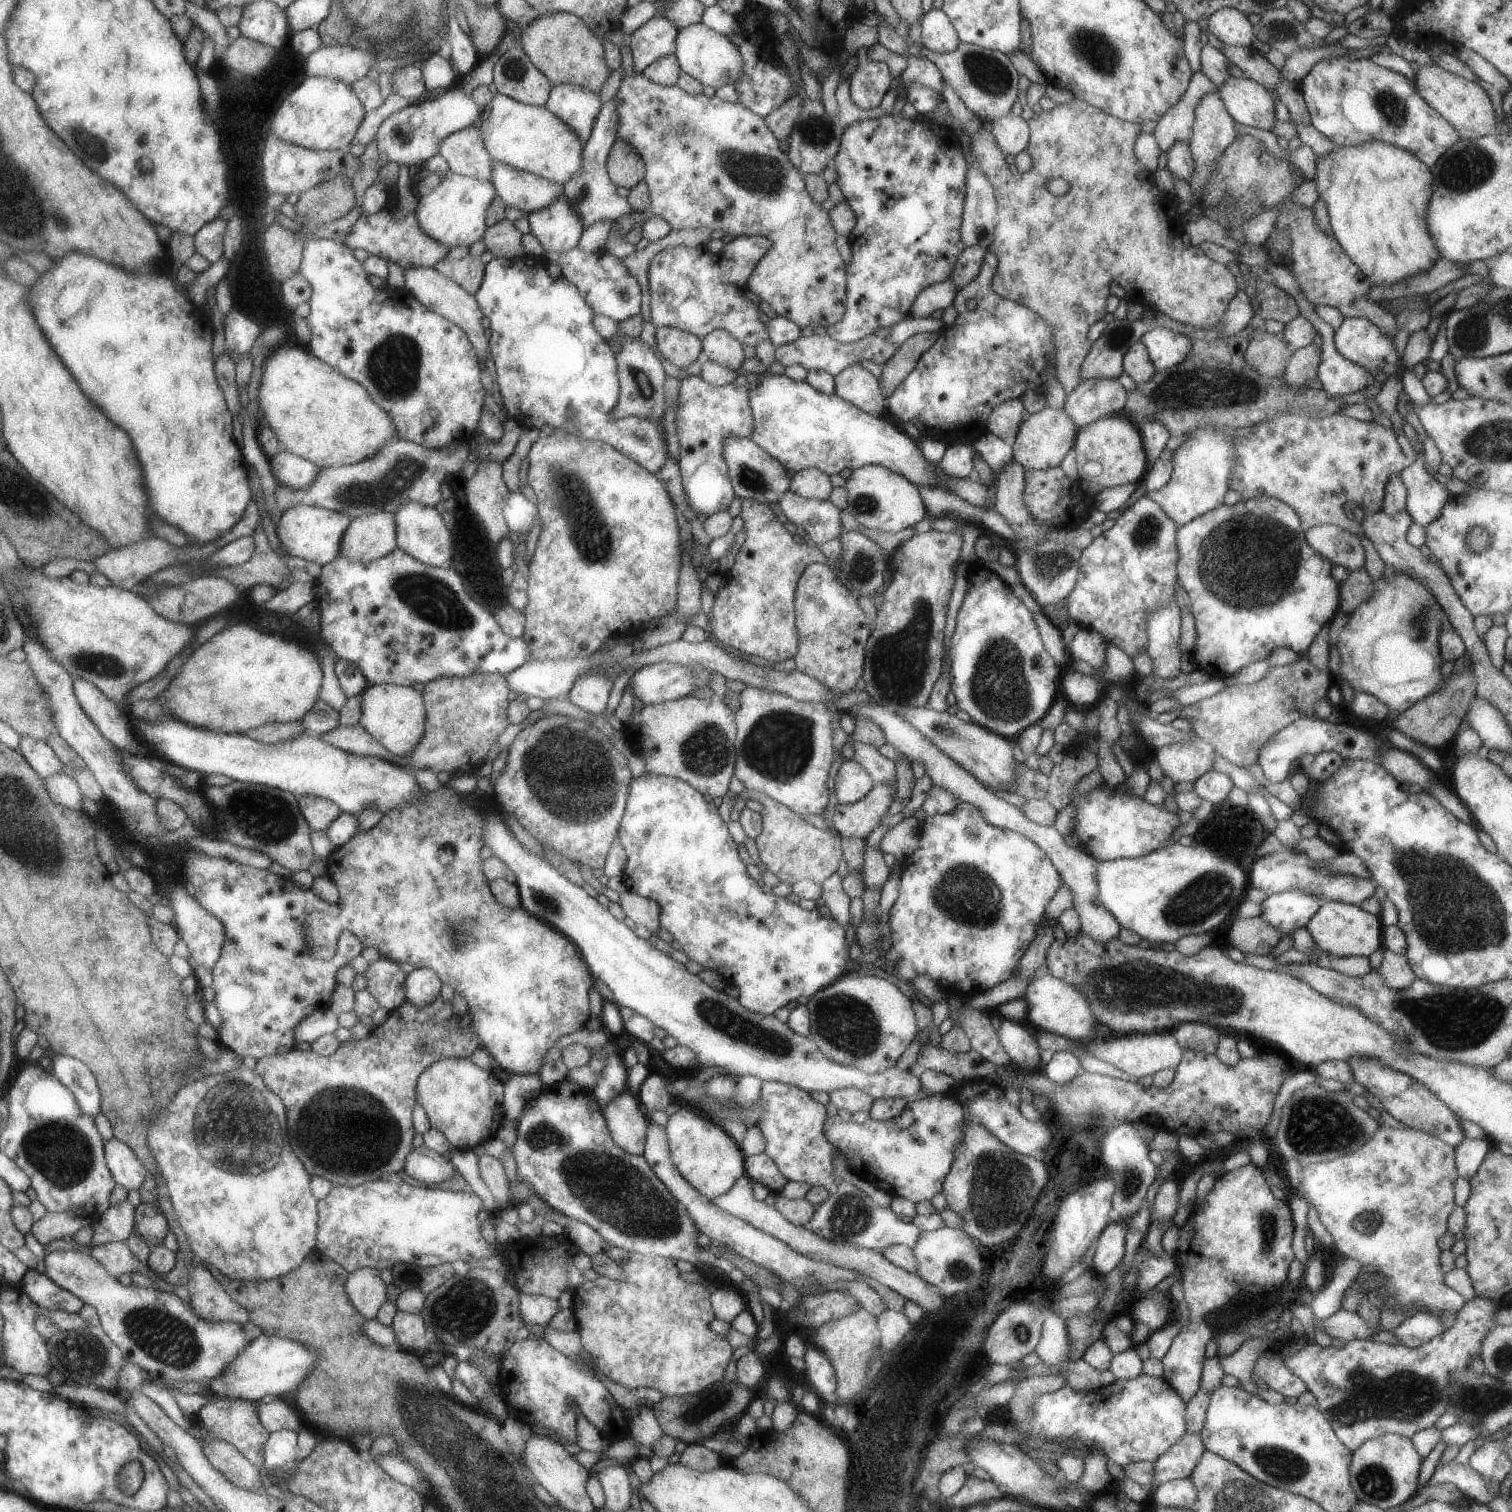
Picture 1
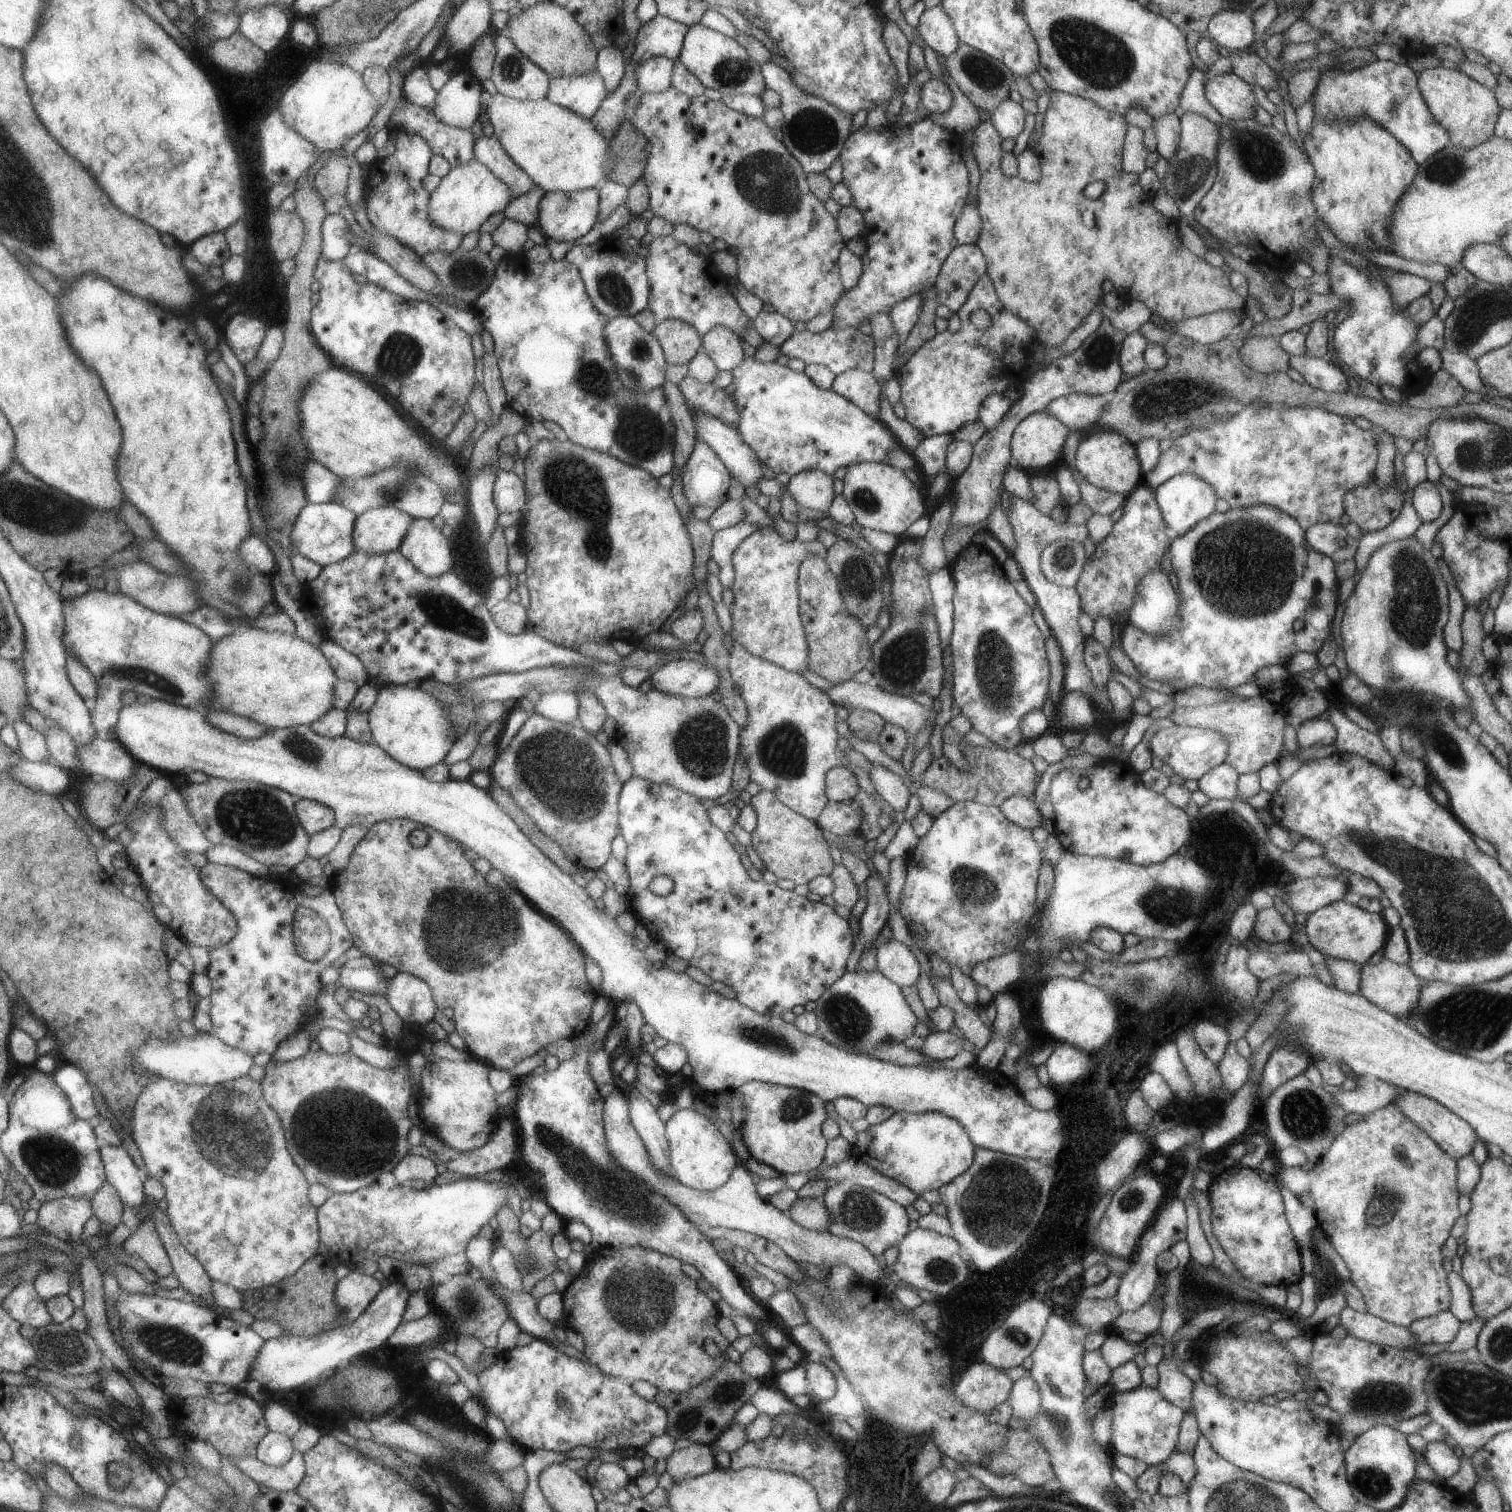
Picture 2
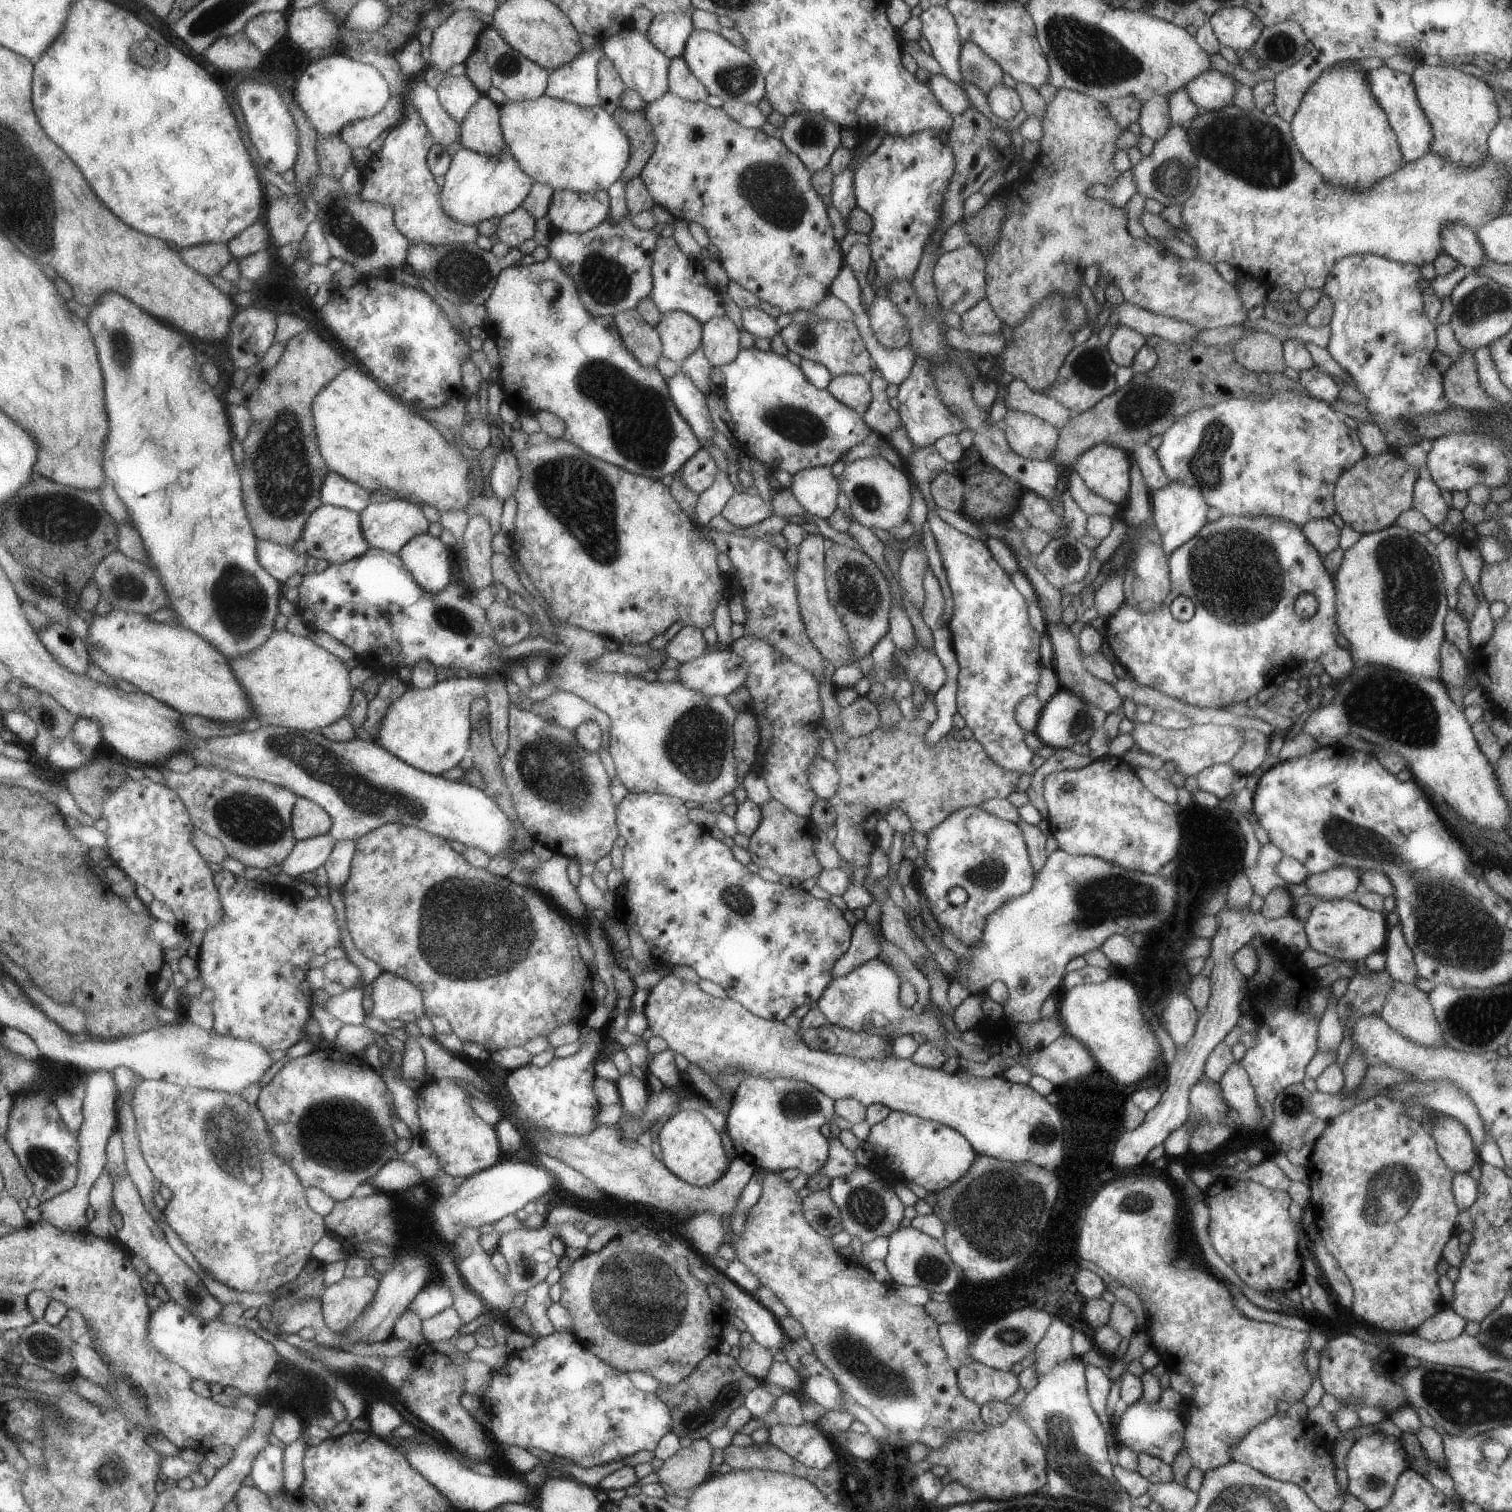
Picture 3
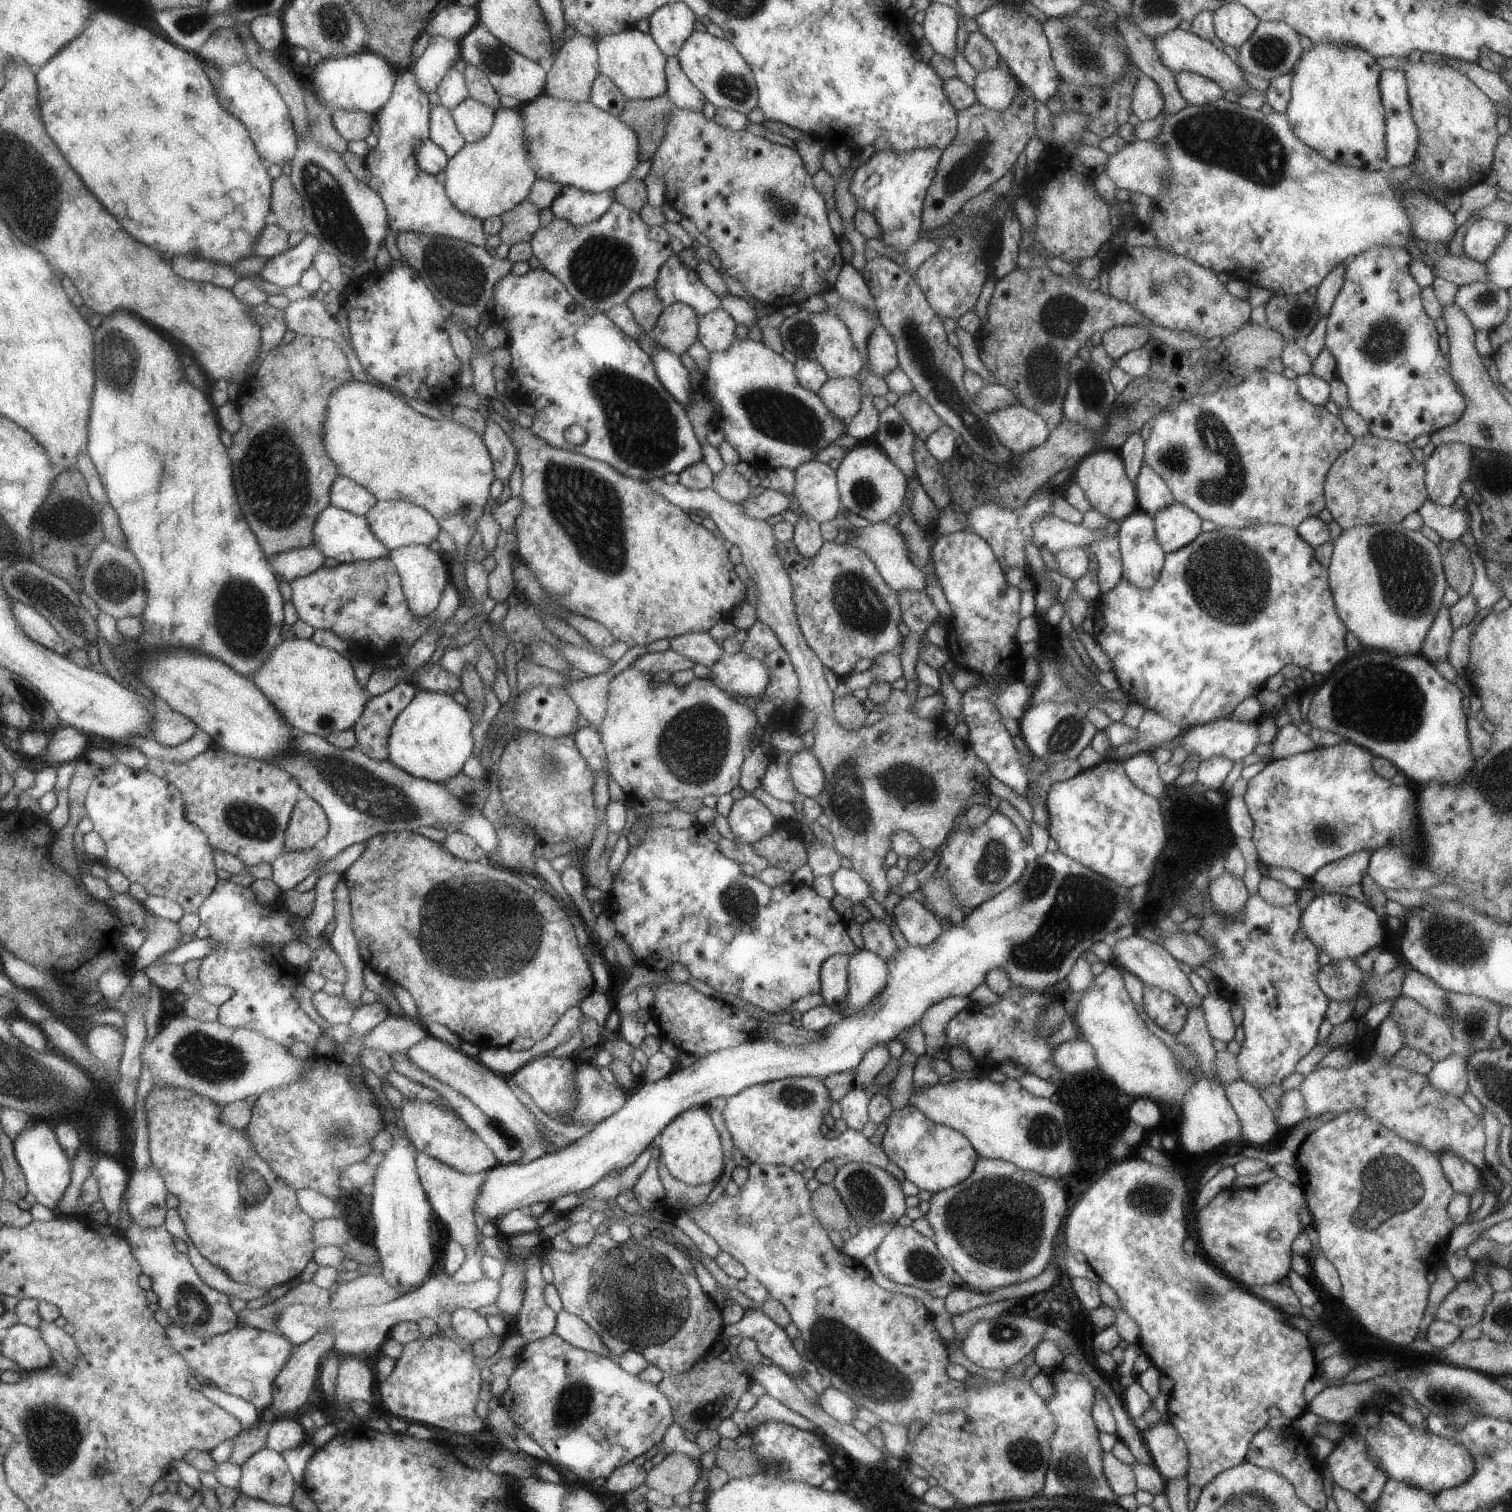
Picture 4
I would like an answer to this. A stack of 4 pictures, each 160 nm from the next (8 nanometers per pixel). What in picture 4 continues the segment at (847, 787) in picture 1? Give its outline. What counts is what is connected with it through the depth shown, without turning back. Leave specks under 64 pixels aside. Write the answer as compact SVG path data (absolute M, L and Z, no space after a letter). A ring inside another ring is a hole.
M800 751L791 756L789 773L795 789L804 796L816 798L824 789L826 777L820 761L812 751Z

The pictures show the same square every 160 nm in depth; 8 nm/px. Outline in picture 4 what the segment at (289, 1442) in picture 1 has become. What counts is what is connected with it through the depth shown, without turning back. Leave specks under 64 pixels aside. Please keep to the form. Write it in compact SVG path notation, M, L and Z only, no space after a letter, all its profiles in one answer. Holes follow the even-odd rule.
M268 1446L253 1454L241 1466L238 1490L249 1497L275 1505L290 1505L296 1488L282 1453Z

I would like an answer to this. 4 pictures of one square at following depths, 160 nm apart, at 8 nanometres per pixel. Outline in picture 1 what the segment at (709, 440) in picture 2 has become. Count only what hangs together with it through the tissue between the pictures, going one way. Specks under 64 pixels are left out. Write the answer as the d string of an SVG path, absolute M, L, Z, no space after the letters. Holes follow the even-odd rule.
M731 436L723 443L723 455L729 468L729 475L735 490L735 496L742 500L753 500L766 503L777 508L780 498L791 490L791 478L786 473L787 468L781 462L758 446L748 437Z

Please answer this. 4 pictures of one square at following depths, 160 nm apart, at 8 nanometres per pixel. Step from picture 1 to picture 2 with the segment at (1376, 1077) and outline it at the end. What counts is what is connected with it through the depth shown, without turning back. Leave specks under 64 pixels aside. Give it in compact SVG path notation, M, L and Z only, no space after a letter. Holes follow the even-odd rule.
M1406 1089L1397 1090L1396 1098L1393 1102L1410 1120L1413 1120L1434 1142L1437 1142L1445 1153L1458 1160L1461 1156L1472 1152L1473 1144L1478 1138L1473 1126L1466 1120L1454 1114L1447 1106L1436 1102L1417 1092L1407 1091Z

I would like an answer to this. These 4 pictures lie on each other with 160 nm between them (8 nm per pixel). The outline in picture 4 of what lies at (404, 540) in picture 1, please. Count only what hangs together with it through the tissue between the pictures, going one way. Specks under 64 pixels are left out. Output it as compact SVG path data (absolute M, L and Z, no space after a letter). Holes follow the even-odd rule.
M406 545L391 550L389 557L395 564L398 574L400 575L403 584L403 593L408 601L410 610L416 617L425 617L427 614L434 612L436 608L438 608L445 586L453 580L450 572L450 565L444 563L444 560L442 560L442 553L433 551L428 545Z

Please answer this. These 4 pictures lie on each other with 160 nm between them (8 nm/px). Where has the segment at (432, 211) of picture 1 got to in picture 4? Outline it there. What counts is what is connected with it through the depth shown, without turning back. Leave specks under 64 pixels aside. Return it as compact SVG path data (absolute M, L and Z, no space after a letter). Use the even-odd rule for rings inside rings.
M500 106L489 133L478 142L466 143L462 150L449 158L444 186L447 197L462 214L483 221L488 217L500 217L530 194L537 176L525 146L523 120L519 108Z

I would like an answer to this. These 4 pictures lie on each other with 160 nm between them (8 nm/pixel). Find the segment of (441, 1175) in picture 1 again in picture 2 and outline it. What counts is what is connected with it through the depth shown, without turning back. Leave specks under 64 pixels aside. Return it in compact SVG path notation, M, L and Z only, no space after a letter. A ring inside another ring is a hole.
M406 1155L392 1171L398 1184L409 1184L414 1179L424 1180L431 1185L439 1176L436 1163L429 1157Z

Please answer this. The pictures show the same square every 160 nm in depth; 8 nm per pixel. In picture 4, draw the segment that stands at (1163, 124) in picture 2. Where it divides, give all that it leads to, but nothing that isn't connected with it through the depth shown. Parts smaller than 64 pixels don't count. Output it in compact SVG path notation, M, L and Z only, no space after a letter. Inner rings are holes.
M1140 73L1135 87L1133 99L1131 102L1133 113L1141 121L1149 121L1163 113L1165 109L1165 100L1162 91L1154 79Z

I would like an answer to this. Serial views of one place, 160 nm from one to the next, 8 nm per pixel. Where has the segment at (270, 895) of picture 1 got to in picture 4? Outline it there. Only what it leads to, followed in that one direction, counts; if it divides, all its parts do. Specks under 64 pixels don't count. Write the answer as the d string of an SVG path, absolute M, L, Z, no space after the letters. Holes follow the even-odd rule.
M331 870L317 880L314 908L311 915L306 918L299 917L286 910L280 897L273 903L262 903L255 897L250 887L240 886L231 878L227 880L219 879L210 896L202 903L198 913L201 924L204 924L210 931L209 937L220 941L217 942L217 947L201 960L197 980L197 983L202 986L226 985L233 990L233 995L218 1007L217 1021L219 1023L233 1029L245 1028L258 1031L267 1039L279 1042L287 1049L294 1042L304 1042L312 1049L315 1048L318 1044L318 1038L324 1032L306 1014L306 1011L296 1000L295 992L303 982L303 972L292 967L285 959L283 948L293 941L304 942L305 934L323 939L322 934L326 930L326 924L335 917L335 896L333 892L338 879L343 875L344 873L339 870Z

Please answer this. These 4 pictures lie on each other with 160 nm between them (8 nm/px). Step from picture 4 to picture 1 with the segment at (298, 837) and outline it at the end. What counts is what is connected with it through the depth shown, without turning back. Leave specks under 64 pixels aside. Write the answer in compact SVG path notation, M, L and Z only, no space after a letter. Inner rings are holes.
M304 795L298 802L300 812L312 831L327 829L342 813L341 808L327 798Z

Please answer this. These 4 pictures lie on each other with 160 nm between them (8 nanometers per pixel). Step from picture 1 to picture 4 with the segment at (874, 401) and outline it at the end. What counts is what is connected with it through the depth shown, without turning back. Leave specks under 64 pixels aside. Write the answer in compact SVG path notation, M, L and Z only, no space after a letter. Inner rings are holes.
M838 377L828 379L817 393L832 414L849 423L859 413L863 399L861 388L856 377Z

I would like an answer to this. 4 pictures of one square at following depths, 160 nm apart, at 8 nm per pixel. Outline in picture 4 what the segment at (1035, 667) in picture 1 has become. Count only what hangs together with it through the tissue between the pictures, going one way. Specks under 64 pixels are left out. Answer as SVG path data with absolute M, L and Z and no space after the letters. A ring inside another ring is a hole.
M970 530L936 536L932 545L932 560L935 575L953 612L949 618L946 650L956 666L969 669L977 679L975 686L968 687L962 693L961 712L970 732L968 742L990 769L991 776L1026 796L1029 789L1027 768L1014 744L1013 734L1003 723L1004 717L997 707L1001 692L1018 679L1016 674L1022 662L1016 634L1021 620L1021 590L1008 583L988 542Z

